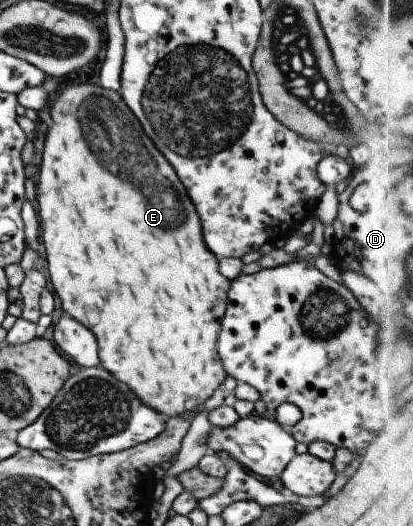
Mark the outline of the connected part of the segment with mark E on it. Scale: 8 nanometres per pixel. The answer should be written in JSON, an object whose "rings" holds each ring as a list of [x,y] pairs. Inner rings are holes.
{"rings":[[[91,83],[66,85],[49,106],[48,114],[51,125],[44,128],[46,134],[43,140],[41,162],[38,164],[37,185],[37,213],[39,227],[41,227],[41,241],[46,251],[46,261],[49,272],[49,283],[53,293],[59,299],[59,305],[65,313],[75,321],[84,325],[95,335],[99,347],[99,361],[106,372],[116,380],[122,381],[129,390],[133,391],[142,404],[152,407],[166,418],[178,416],[185,412],[194,412],[219,387],[227,377],[221,360],[217,355],[216,337],[220,330],[220,319],[223,317],[227,305],[227,290],[230,281],[223,277],[218,270],[218,259],[211,253],[202,238],[200,219],[193,207],[186,189],[179,181],[175,170],[159,155],[159,151],[151,145],[143,129],[139,127],[139,120],[123,103],[121,96],[113,90]]]}

